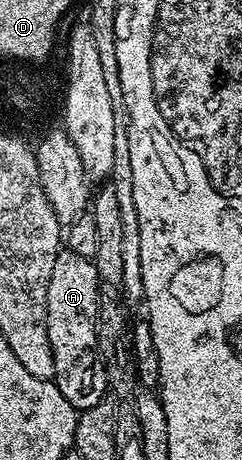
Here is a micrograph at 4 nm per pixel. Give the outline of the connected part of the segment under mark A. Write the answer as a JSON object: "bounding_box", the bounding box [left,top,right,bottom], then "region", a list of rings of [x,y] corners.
{"bounding_box":[47,249,108,412],"region":[[[68,249],[60,250],[57,261],[53,261],[53,277],[49,281],[47,294],[47,328],[49,329],[49,345],[53,349],[53,365],[55,366],[54,382],[59,390],[59,397],[67,406],[74,407],[76,412],[89,409],[93,405],[104,402],[108,394],[107,374],[103,361],[99,358],[99,288],[101,280],[95,268],[94,258],[81,256]]]}

